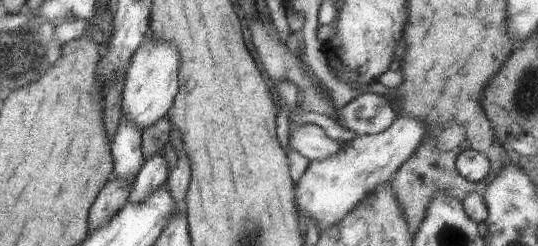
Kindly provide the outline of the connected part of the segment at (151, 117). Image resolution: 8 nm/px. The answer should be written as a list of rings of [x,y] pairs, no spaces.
[[[148,29],[140,48],[132,56],[130,66],[125,70],[121,119],[130,120],[130,124],[136,124],[143,131],[164,118],[178,94],[178,68],[180,52],[172,44],[156,40],[154,32]]]

